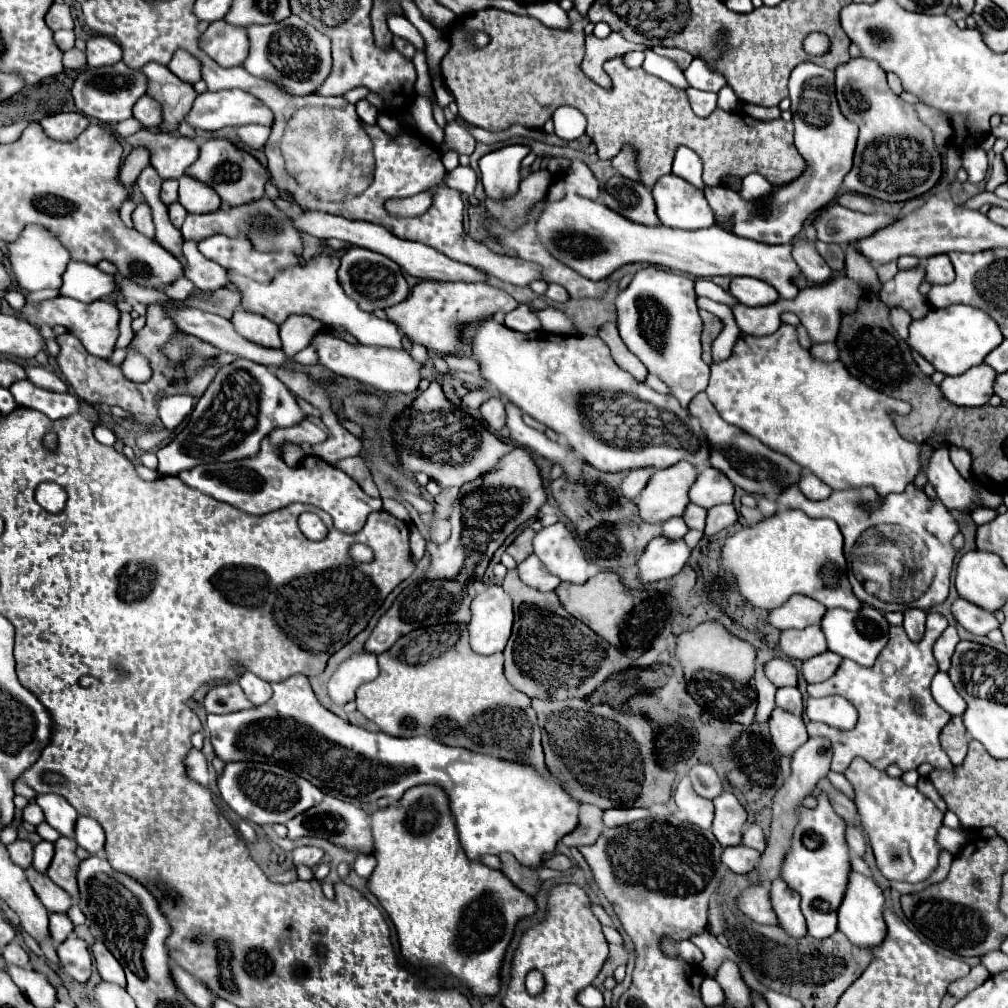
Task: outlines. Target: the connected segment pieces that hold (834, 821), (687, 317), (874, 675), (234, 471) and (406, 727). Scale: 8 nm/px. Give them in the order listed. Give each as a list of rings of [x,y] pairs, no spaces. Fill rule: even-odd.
[[[818,795],[816,809],[800,811],[800,821],[792,837],[792,849],[782,865],[782,879],[788,883],[790,889],[802,895],[802,913],[808,923],[808,935],[812,935],[814,939],[826,939],[838,929],[836,911],[844,899],[848,875],[852,871],[844,833],[846,823],[842,817],[836,815],[828,795]],[[816,899],[824,901],[824,905],[814,905]]]
[[[654,265],[640,269],[630,285],[616,297],[622,341],[648,367],[648,373],[668,385],[682,407],[688,407],[692,397],[706,389],[710,377],[710,367],[700,359],[702,319],[696,299],[694,279]]]
[[[928,613],[926,635],[918,643],[908,639],[904,627],[890,627],[890,641],[874,667],[860,667],[858,663],[844,659],[834,677],[808,685],[810,695],[842,695],[852,701],[860,713],[858,725],[850,731],[808,723],[808,733],[812,737],[826,737],[832,743],[832,771],[844,773],[854,757],[864,757],[880,771],[888,765],[900,765],[900,769],[910,771],[918,769],[922,763],[932,763],[936,769],[952,769],[952,763],[938,741],[940,731],[950,721],[950,713],[946,713],[930,693],[930,681],[938,673],[932,645],[946,627],[948,619],[944,615]]]
[[[268,437],[262,439],[256,457],[238,459],[232,463],[198,465],[194,469],[182,471],[178,477],[188,487],[194,487],[204,495],[224,501],[250,515],[266,515],[270,511],[288,507],[292,503],[310,503],[330,513],[334,519],[334,527],[342,533],[360,531],[366,523],[366,517],[382,509],[382,499],[374,499],[366,495],[352,477],[348,477],[344,471],[336,469],[334,465],[326,463],[318,455],[306,455],[306,465],[288,467],[284,459],[276,455],[276,451],[272,451],[272,443],[268,443]]]
[[[448,623],[416,629],[400,637],[386,653],[378,655],[380,675],[358,687],[356,703],[358,711],[374,721],[380,731],[392,737],[416,737],[426,735],[452,747],[464,747],[478,753],[500,755],[502,759],[530,763],[544,767],[544,753],[540,745],[540,727],[536,711],[530,707],[530,697],[516,691],[504,677],[504,655],[476,655],[468,643],[466,623]]]

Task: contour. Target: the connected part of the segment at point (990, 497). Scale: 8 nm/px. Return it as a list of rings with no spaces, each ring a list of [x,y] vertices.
[[[940,447],[932,453],[930,465],[926,469],[928,481],[936,487],[938,497],[948,509],[970,509],[970,507],[998,507],[1002,505],[1002,495],[990,493],[978,483],[966,481],[952,465],[948,449]]]

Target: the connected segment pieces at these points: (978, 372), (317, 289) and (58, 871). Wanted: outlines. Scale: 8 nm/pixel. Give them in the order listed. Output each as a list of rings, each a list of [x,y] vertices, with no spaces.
[[[986,363],[968,369],[958,377],[946,377],[940,385],[944,397],[954,405],[982,407],[994,395],[994,381],[998,373]]]
[[[316,253],[304,265],[286,267],[270,283],[256,283],[236,271],[228,271],[228,277],[230,277],[230,283],[236,285],[238,291],[242,293],[242,309],[260,313],[260,315],[272,319],[276,325],[282,325],[290,315],[310,315],[310,317],[318,319],[320,323],[324,323],[326,327],[328,325],[342,327],[362,345],[402,347],[402,343],[400,343],[402,335],[398,333],[396,325],[390,321],[378,319],[374,313],[360,311],[356,301],[352,301],[340,287],[336,271],[338,271],[338,257],[326,255],[326,253]]]
[[[60,837],[60,839],[54,843],[54,847],[56,847],[56,853],[54,853],[54,859],[52,859],[52,863],[50,863],[46,875],[48,875],[56,885],[60,885],[64,891],[68,891],[70,897],[74,899],[74,903],[76,903],[76,899],[78,899],[78,891],[76,891],[76,867],[80,865],[80,859],[76,857],[78,843],[76,843],[74,839]]]

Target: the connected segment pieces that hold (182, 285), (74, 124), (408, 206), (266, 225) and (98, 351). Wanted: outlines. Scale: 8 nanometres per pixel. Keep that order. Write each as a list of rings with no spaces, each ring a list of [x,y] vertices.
[[[180,277],[180,279],[176,279],[176,283],[170,283],[168,287],[164,287],[162,291],[170,297],[170,299],[180,299],[180,301],[184,301],[184,299],[188,299],[192,293],[194,293],[194,285],[186,279],[186,277]]]
[[[54,113],[44,117],[40,125],[56,141],[74,141],[90,125],[90,119],[82,113]]]
[[[418,193],[408,199],[388,199],[388,203],[384,203],[386,211],[396,217],[422,215],[430,205],[432,205],[432,195],[428,195],[428,193]]]
[[[260,197],[260,199],[240,205],[240,207],[218,209],[208,215],[186,215],[186,221],[180,231],[182,231],[184,239],[192,239],[196,243],[210,235],[216,235],[216,233],[224,233],[224,235],[232,235],[232,237],[238,237],[242,233],[244,237],[250,239],[250,243],[256,251],[292,251],[294,255],[298,255],[298,259],[302,257],[300,231],[296,231],[292,217],[288,217],[284,211],[280,211],[274,205],[274,199],[270,199],[270,197]]]
[[[56,297],[56,299],[46,299],[40,301],[38,305],[32,305],[30,301],[26,301],[24,309],[16,313],[18,317],[26,319],[28,323],[32,323],[34,327],[40,329],[40,325],[48,325],[48,327],[56,327],[56,325],[64,325],[70,333],[74,333],[84,347],[100,357],[100,359],[108,359],[114,351],[116,339],[118,339],[118,319],[120,319],[120,311],[116,309],[114,303],[110,301],[94,301],[94,303],[80,303],[68,297]]]

